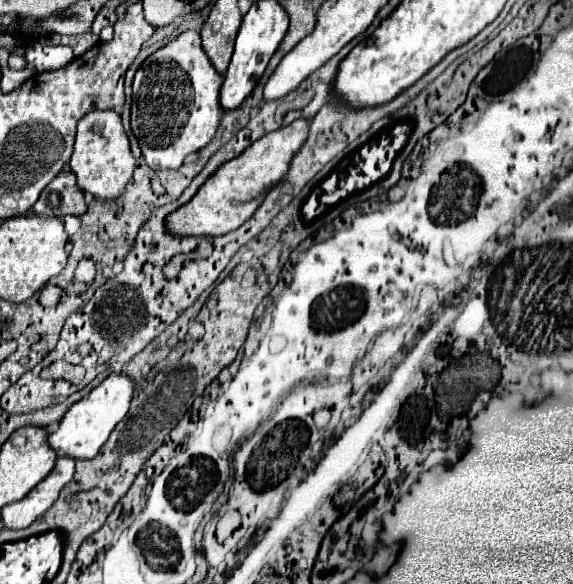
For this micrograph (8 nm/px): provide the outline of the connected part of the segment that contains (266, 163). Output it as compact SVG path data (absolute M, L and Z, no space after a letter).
M297 119L287 127L281 127L259 141L255 141L245 153L221 165L221 169L211 175L195 197L185 203L179 211L167 217L167 229L173 235L225 235L241 227L265 201L269 189L273 189L287 175L293 157L305 145L309 135L309 125L313 119Z

